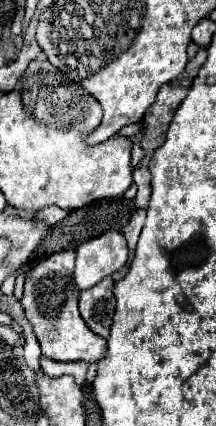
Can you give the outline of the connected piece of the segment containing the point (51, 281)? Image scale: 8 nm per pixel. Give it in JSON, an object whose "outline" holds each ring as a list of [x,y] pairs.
{"outline":[[[60,251],[46,259],[42,259],[36,267],[26,273],[22,307],[28,323],[32,325],[38,343],[42,347],[42,355],[52,361],[86,361],[96,363],[106,355],[106,339],[92,333],[84,319],[78,313],[78,287],[74,285],[74,251]]]}

